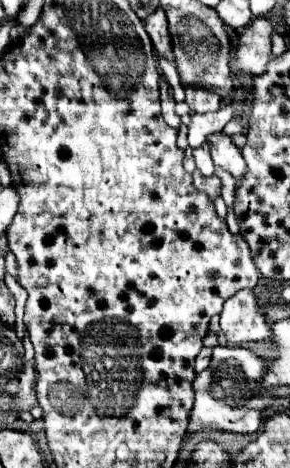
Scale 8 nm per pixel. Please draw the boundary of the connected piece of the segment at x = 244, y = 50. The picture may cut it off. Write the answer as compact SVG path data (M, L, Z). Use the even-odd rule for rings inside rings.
M265 16L253 18L249 26L245 26L243 34L239 36L237 48L237 66L241 72L247 74L263 74L269 60L271 60L271 42L273 38L273 24Z

